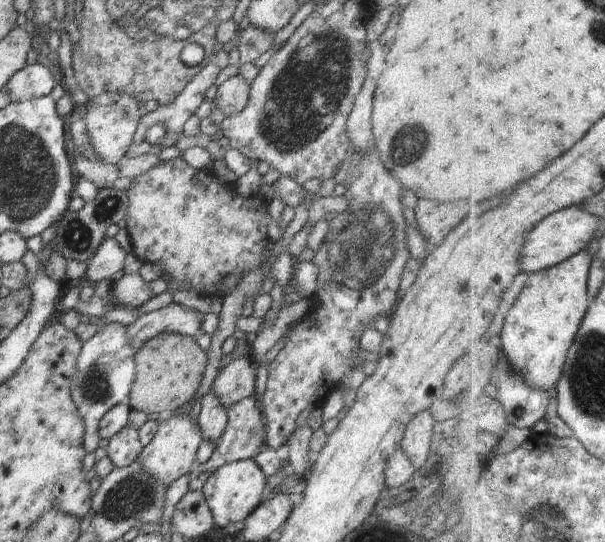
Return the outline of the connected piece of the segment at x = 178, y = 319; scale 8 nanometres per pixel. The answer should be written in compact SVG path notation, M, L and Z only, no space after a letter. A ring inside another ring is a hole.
M173 303L167 308L145 312L129 326L127 335L135 349L139 350L148 340L164 332L195 338L202 329L202 313Z

